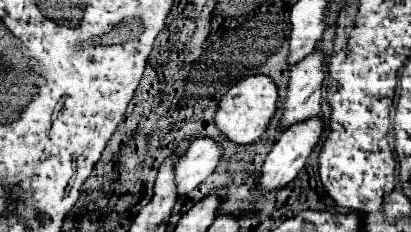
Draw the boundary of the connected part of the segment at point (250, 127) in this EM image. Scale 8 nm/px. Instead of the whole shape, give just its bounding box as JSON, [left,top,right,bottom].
[215,73,279,145]

